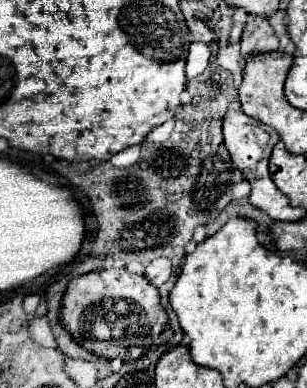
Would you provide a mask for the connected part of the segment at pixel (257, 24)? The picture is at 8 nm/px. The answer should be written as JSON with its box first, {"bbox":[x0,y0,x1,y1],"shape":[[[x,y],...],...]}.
{"bbox":[240,17,278,67],"shape":[[[252,17],[242,33],[242,61],[240,67],[246,65],[246,59],[252,53],[262,53],[262,51],[276,51],[278,49],[278,37],[274,29],[268,23],[268,17]]]}

